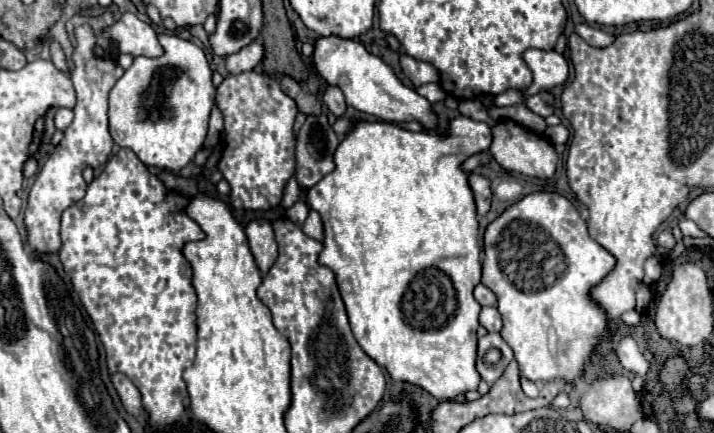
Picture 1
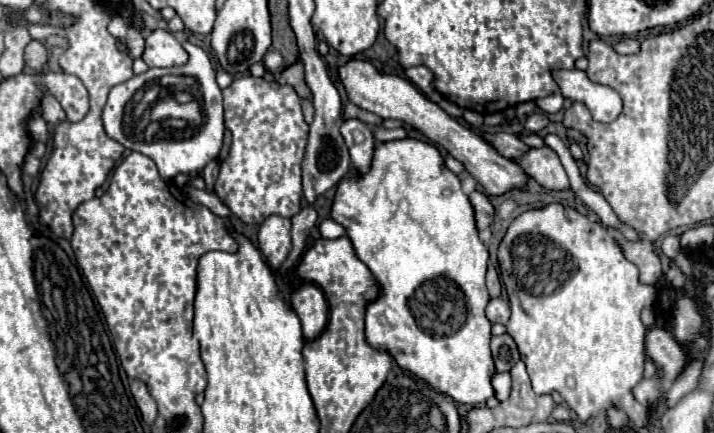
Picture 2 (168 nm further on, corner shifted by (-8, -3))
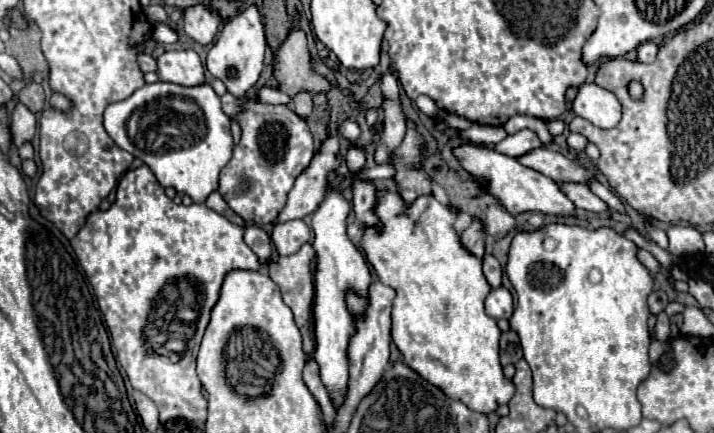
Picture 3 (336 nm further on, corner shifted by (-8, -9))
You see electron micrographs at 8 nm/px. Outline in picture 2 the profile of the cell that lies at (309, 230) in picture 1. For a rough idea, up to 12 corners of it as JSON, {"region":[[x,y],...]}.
{"region":[[333,220],[321,222],[319,232],[331,240],[345,236],[345,228]]}

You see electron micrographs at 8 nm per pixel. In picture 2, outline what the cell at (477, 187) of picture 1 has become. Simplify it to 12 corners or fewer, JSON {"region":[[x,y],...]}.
{"region":[[471,192],[475,226],[485,230],[495,212],[489,196]]}

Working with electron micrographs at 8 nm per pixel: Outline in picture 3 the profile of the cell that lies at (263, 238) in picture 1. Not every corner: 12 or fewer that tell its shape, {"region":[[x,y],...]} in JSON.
{"region":[[303,220],[273,224],[279,256],[295,254],[309,240]]}

